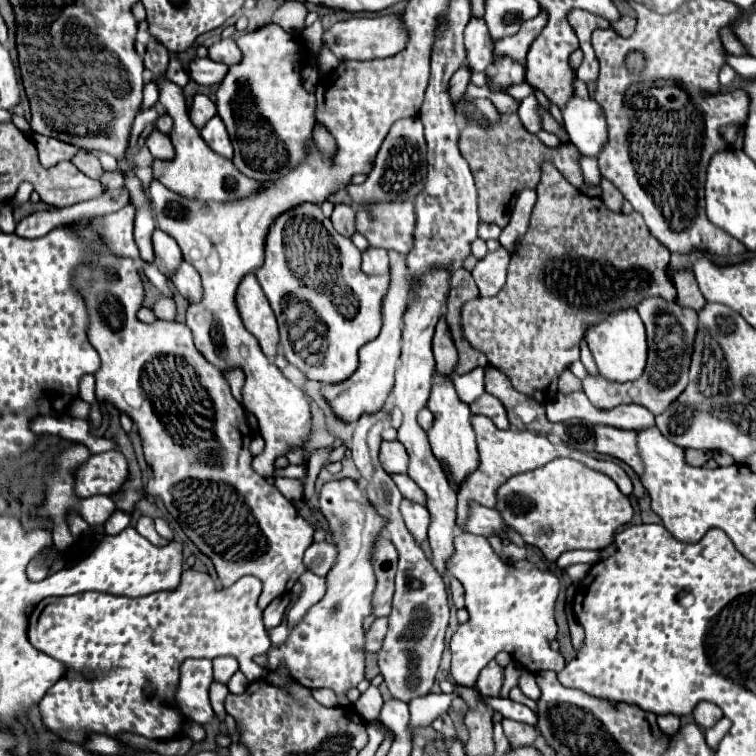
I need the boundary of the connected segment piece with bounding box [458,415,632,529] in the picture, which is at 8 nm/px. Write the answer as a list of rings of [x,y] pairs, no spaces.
[[[478,415],[478,417],[472,417],[472,425],[474,425],[474,431],[476,431],[476,439],[478,439],[478,453],[480,453],[480,465],[476,471],[472,471],[464,481],[462,481],[462,487],[458,491],[458,527],[462,529],[468,521],[468,511],[470,511],[470,503],[476,501],[484,507],[496,507],[496,491],[502,483],[506,483],[510,477],[514,477],[516,473],[522,473],[522,471],[532,471],[532,469],[538,469],[546,463],[550,463],[552,459],[556,457],[570,457],[570,459],[576,459],[580,463],[584,463],[586,467],[590,469],[596,469],[604,475],[608,475],[610,479],[616,481],[616,485],[620,487],[620,491],[624,495],[630,495],[632,493],[632,481],[630,477],[626,475],[626,471],[616,465],[614,461],[600,461],[600,459],[594,459],[592,455],[584,453],[584,451],[576,451],[572,447],[566,447],[564,443],[560,441],[554,441],[554,439],[548,439],[546,435],[538,435],[538,433],[532,433],[532,431],[500,431],[492,419],[484,417],[484,415]]]

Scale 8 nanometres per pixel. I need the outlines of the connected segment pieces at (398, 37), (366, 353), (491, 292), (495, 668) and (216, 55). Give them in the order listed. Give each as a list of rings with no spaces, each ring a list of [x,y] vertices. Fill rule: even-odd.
[[[390,13],[390,15],[374,15],[374,17],[350,17],[346,21],[334,23],[328,31],[324,31],[324,41],[328,49],[340,59],[356,59],[356,61],[370,61],[370,59],[382,59],[396,55],[398,51],[404,49],[408,43],[408,27],[404,19],[400,19],[400,13]]]
[[[388,251],[388,255],[390,255],[390,287],[388,287],[388,291],[384,295],[384,303],[382,303],[380,335],[360,349],[358,369],[346,381],[324,385],[324,389],[322,389],[322,395],[330,401],[334,413],[348,423],[354,423],[362,413],[372,413],[372,411],[382,409],[388,393],[392,391],[394,371],[400,365],[400,329],[402,329],[402,321],[404,321],[406,309],[408,309],[410,291],[408,291],[408,275],[406,275],[404,255],[398,251]]]
[[[500,247],[494,253],[488,253],[472,271],[472,277],[480,289],[482,297],[494,297],[506,285],[506,271],[510,263],[510,253]]]
[[[492,659],[478,677],[478,691],[486,697],[496,697],[500,695],[500,689],[502,689],[502,667]]]
[[[222,39],[208,47],[208,57],[226,65],[234,65],[234,63],[240,63],[242,51],[234,39]]]

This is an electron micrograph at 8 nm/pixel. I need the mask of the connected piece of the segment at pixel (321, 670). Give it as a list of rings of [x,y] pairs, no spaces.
[[[348,477],[334,479],[322,487],[320,511],[330,525],[330,535],[338,551],[336,565],[326,575],[326,595],[294,629],[290,629],[290,635],[282,647],[270,647],[266,669],[272,671],[286,665],[294,681],[308,689],[328,687],[338,695],[338,703],[348,707],[350,701],[344,697],[344,693],[364,679],[366,635],[362,623],[374,613],[372,595],[376,587],[372,555],[376,549],[376,539],[388,527],[388,519],[376,511],[360,485]]]

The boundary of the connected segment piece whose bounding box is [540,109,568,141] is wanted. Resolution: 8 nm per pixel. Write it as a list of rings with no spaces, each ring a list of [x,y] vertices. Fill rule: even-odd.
[[[540,109],[540,115],[542,115],[542,127],[546,129],[546,131],[550,131],[550,133],[556,133],[562,141],[568,141],[568,135],[564,135],[564,131],[562,131],[562,127],[554,121],[554,117],[548,113],[548,111],[544,111],[544,109]]]

